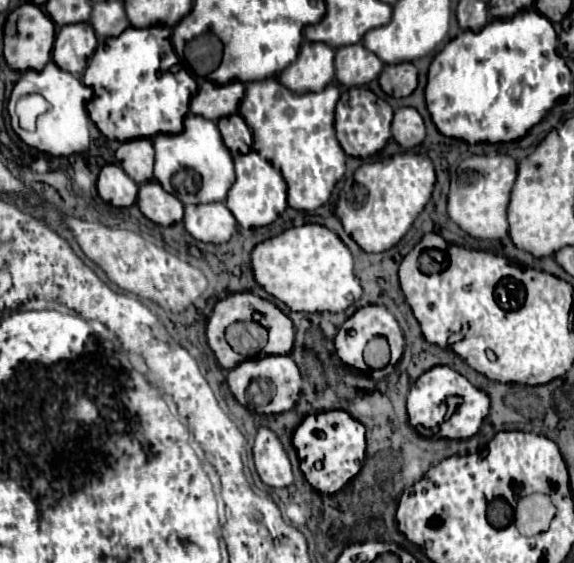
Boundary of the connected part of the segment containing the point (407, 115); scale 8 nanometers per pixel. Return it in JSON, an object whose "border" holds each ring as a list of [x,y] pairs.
{"border":[[[399,108],[393,116],[391,134],[403,148],[413,148],[425,140],[425,124],[415,108]]]}

